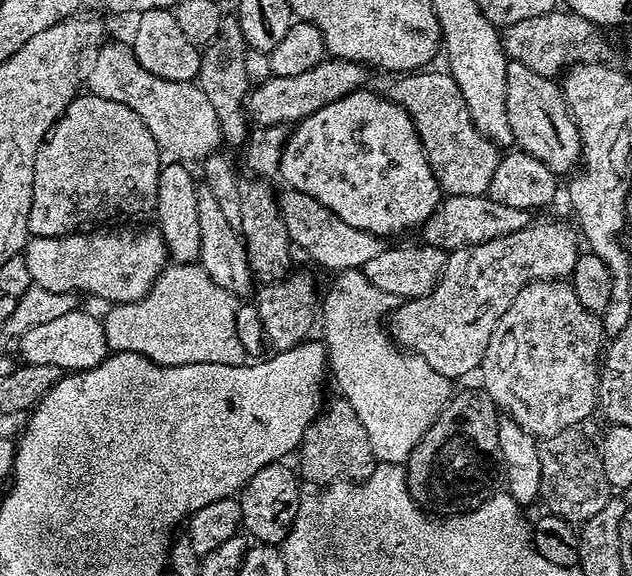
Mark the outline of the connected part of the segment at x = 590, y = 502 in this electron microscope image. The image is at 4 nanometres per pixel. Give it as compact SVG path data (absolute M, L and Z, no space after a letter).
M572 429L555 433L542 438L538 442L539 473L541 474L540 502L545 502L544 510L551 515L574 525L585 523L611 497L611 488L607 476L603 473L603 465L597 456L596 446L580 430Z

